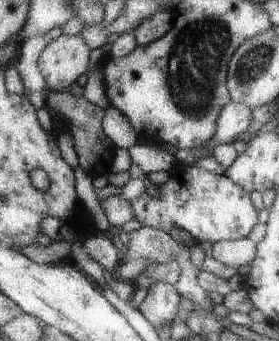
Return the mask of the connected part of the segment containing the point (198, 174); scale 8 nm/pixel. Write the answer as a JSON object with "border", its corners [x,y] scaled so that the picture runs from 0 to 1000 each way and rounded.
{"border":[[[631,475],[606,493],[591,534],[559,545],[548,563],[516,557],[462,592],[477,636],[505,666],[577,672],[591,683],[642,669],[677,683],[703,713],[746,707],[763,716],[796,701],[882,695],[925,654],[892,566],[803,510],[767,510],[692,481]]]}

